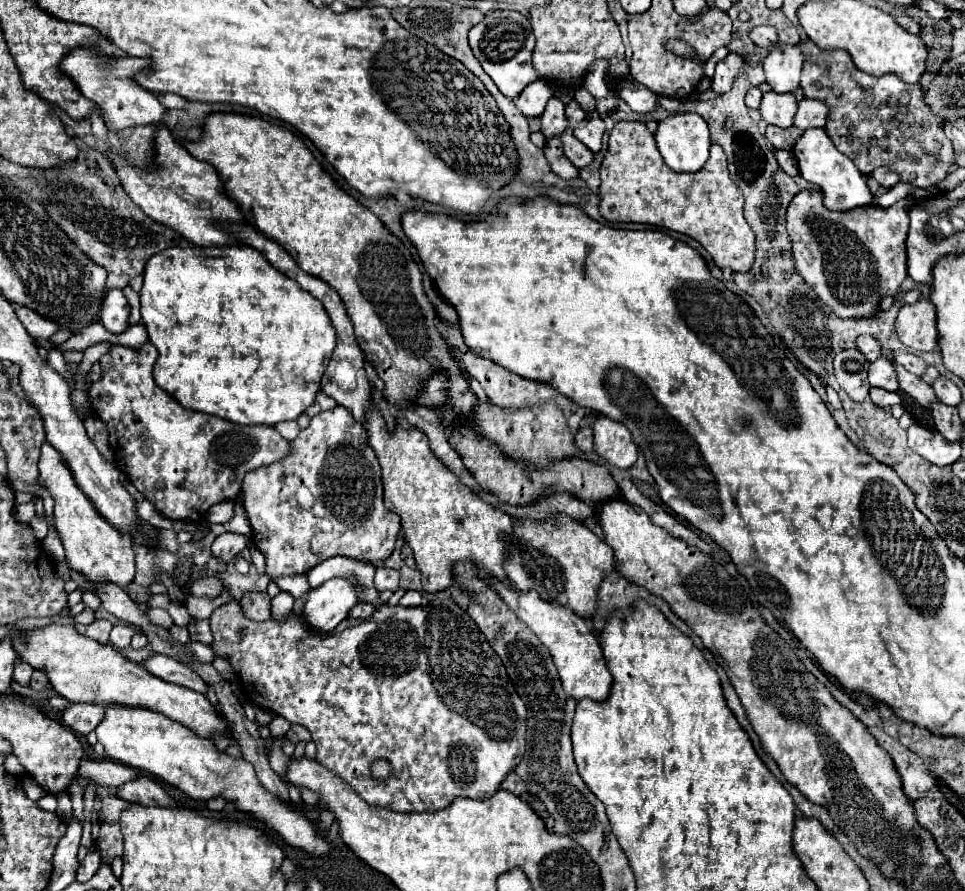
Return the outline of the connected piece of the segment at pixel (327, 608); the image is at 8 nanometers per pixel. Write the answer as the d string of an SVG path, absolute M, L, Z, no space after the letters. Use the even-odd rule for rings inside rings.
M333 578L313 588L303 606L303 622L315 632L327 634L347 618L349 608L357 604L357 592L345 578Z

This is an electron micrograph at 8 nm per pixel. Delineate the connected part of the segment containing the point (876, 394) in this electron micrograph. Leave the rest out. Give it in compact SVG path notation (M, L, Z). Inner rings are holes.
M871 388L869 398L873 400L873 404L883 406L883 408L889 408L889 406L895 406L895 404L901 402L901 398L899 398L897 392L885 392L881 388Z

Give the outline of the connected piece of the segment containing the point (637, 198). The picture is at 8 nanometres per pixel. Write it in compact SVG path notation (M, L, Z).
M617 122L609 134L607 154L601 164L601 216L609 222L639 222L675 230L697 240L711 256L717 268L731 268L733 272L749 272L755 258L755 236L743 218L743 194L731 180L727 170L727 158L721 146L711 144L711 154L705 166L697 174L677 174L669 170L655 146L653 134L643 122Z

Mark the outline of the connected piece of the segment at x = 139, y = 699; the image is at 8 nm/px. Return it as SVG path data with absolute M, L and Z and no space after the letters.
M49 624L45 628L25 630L21 638L13 638L13 648L17 650L21 662L27 662L35 670L43 670L53 690L69 702L141 706L161 712L205 738L213 738L215 734L223 732L229 734L229 722L217 714L203 694L163 682L161 678L149 674L149 670L145 670L141 664L127 660L113 646L105 646L97 640L81 636L73 624Z

